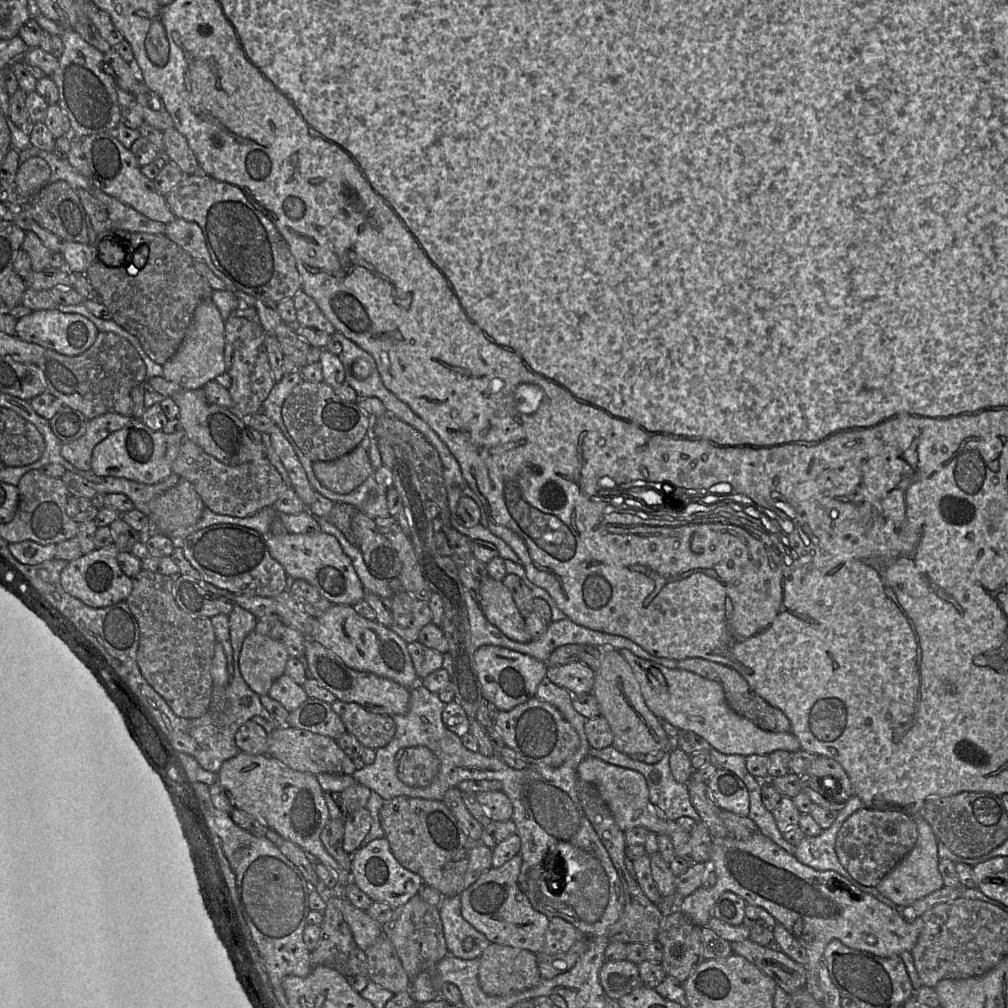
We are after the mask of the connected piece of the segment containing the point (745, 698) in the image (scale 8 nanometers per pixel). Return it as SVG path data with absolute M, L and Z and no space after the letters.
M686 658L678 660L676 669L691 671L709 680L719 682L723 688L728 706L739 715L752 721L759 728L774 732L791 731L790 721L786 715L754 692L747 681L731 667L702 658Z

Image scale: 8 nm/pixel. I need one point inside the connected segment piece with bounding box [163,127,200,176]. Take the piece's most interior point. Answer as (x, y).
(177, 150)

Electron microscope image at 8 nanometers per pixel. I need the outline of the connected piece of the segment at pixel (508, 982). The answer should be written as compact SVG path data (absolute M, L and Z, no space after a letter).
M491 943L479 957L479 984L490 996L503 996L535 987L542 979L537 954Z

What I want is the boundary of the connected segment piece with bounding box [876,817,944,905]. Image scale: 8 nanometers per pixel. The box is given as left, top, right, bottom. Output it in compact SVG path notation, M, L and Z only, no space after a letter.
M919 817L916 820L918 838L914 848L876 885L878 891L896 905L905 905L921 899L944 886L938 869L938 842L930 824Z

